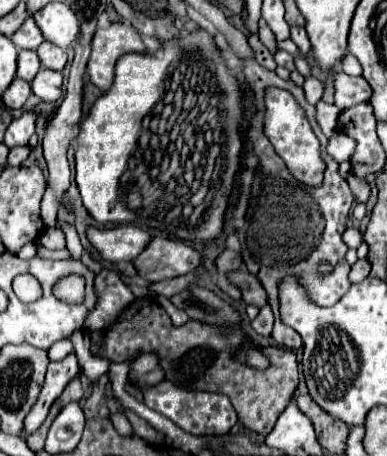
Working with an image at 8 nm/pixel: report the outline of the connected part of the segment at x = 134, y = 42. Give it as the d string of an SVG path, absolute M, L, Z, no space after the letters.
M111 23L109 29L97 29L91 43L91 57L87 63L91 83L103 91L113 85L113 69L125 53L147 53L141 35L123 23Z

